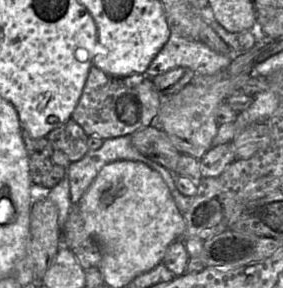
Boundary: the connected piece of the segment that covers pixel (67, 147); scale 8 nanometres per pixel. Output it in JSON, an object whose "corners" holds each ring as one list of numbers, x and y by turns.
{"corners":[[72,119,52,130,46,137,54,149,58,149,66,154,70,162,82,159,89,151,87,145,89,136]]}

